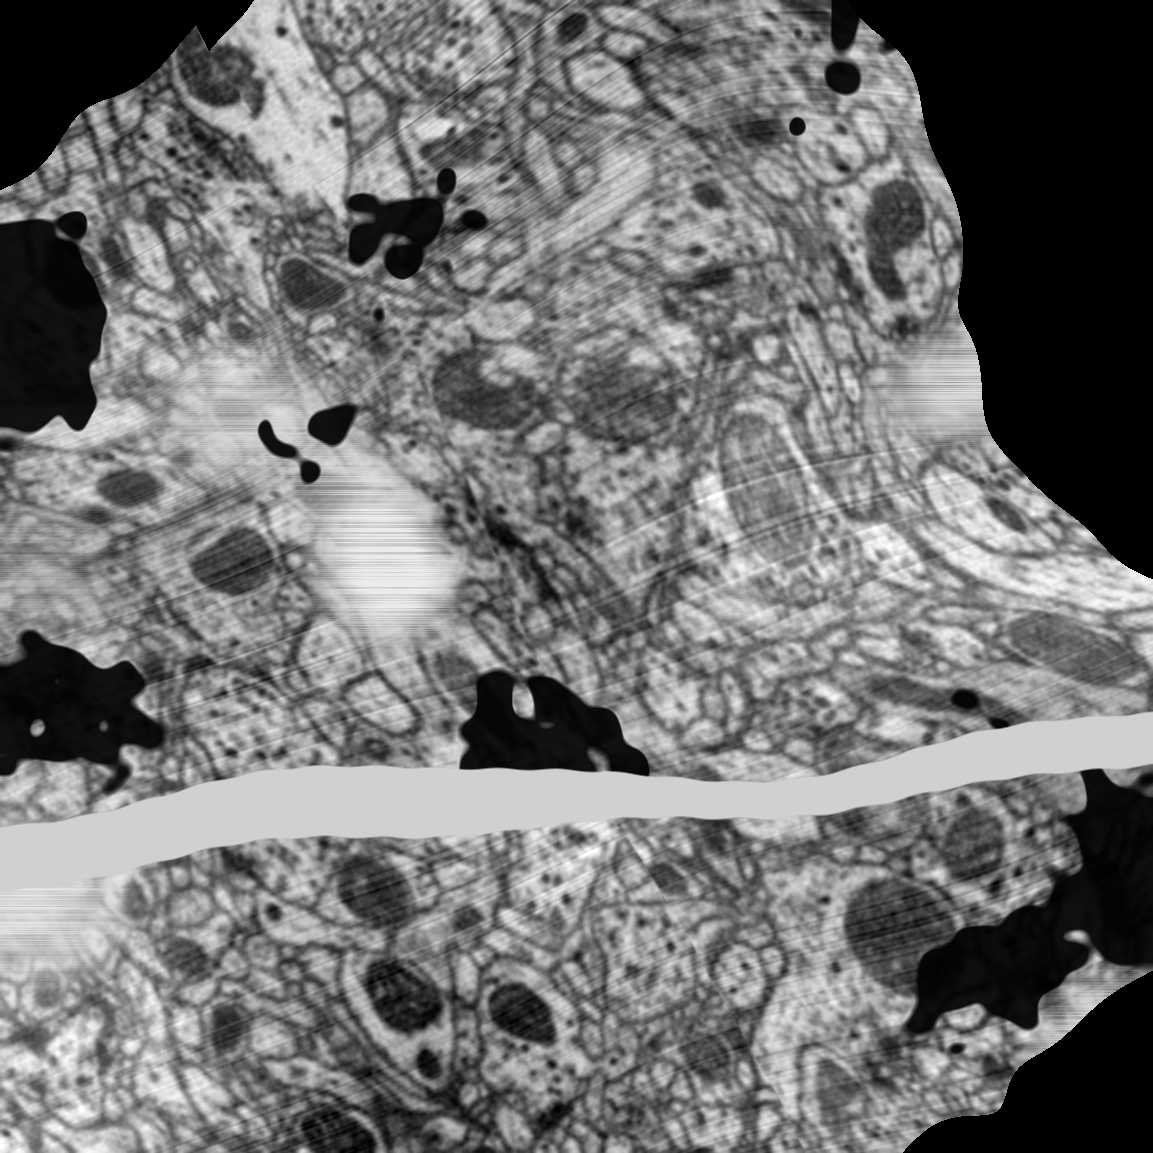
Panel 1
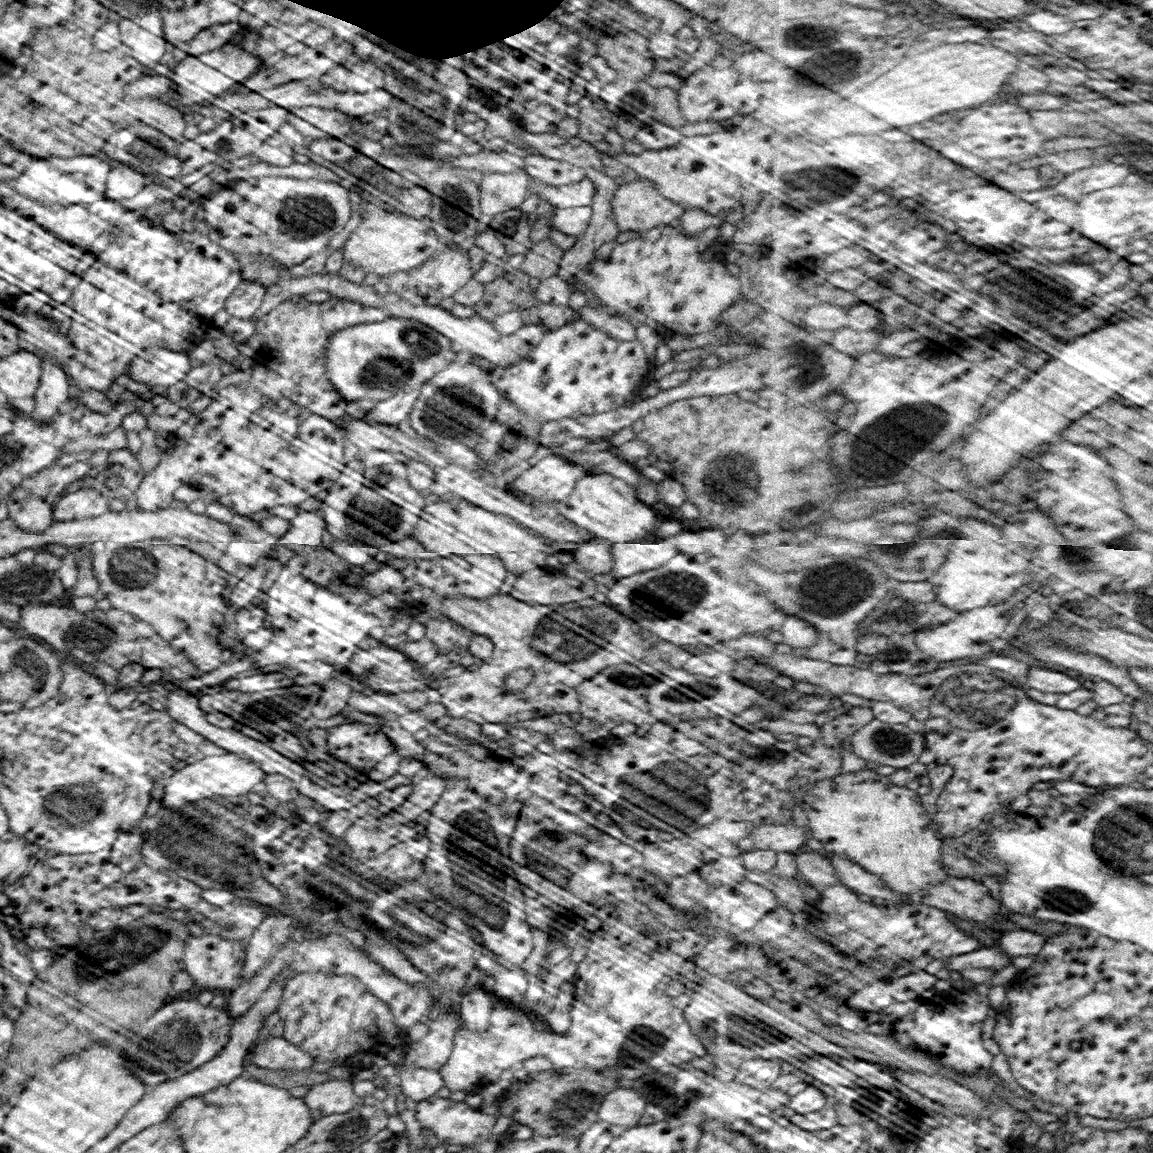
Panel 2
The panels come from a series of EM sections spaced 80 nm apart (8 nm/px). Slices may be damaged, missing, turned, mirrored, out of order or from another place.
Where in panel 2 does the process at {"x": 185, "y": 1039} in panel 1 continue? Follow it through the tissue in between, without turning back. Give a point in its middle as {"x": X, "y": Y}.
{"x": 500, "y": 192}

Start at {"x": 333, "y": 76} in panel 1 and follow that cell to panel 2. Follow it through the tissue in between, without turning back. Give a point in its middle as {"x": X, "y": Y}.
{"x": 1016, "y": 944}

